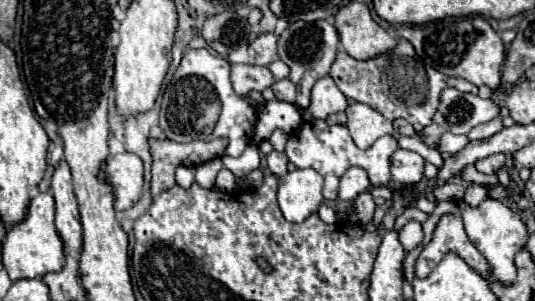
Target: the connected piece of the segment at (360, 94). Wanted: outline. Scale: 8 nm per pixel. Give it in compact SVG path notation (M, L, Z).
M400 39L394 51L368 61L358 61L340 49L332 65L330 77L336 81L336 85L346 97L366 103L368 107L372 107L374 111L378 111L390 121L398 117L406 119L410 125L414 125L416 137L420 139L424 137L424 127L430 125L430 119L434 117L434 111L438 109L440 103L440 93L446 87L454 87L464 93L478 93L478 87L466 79L448 77L434 69L430 71L424 69L424 65L418 61L414 53L414 47L406 39Z

